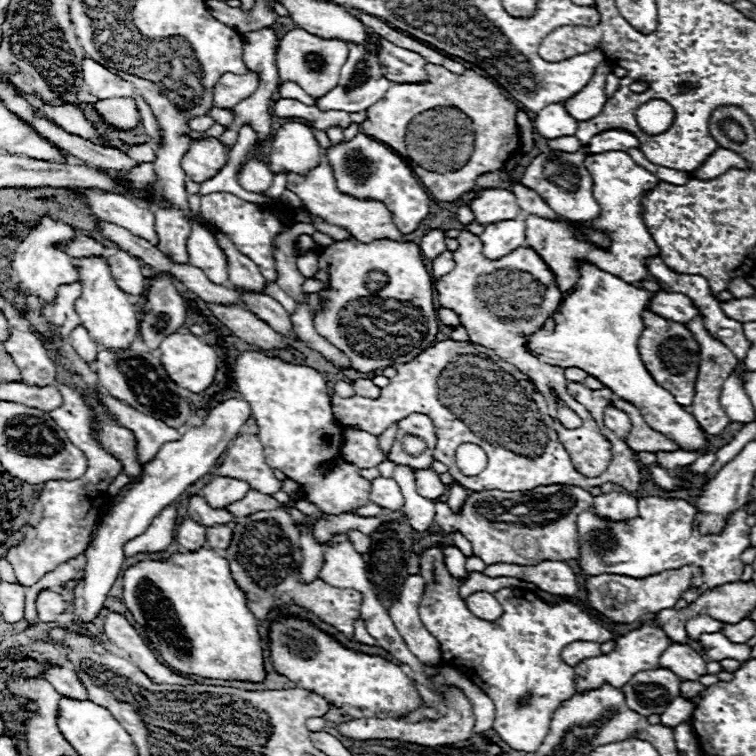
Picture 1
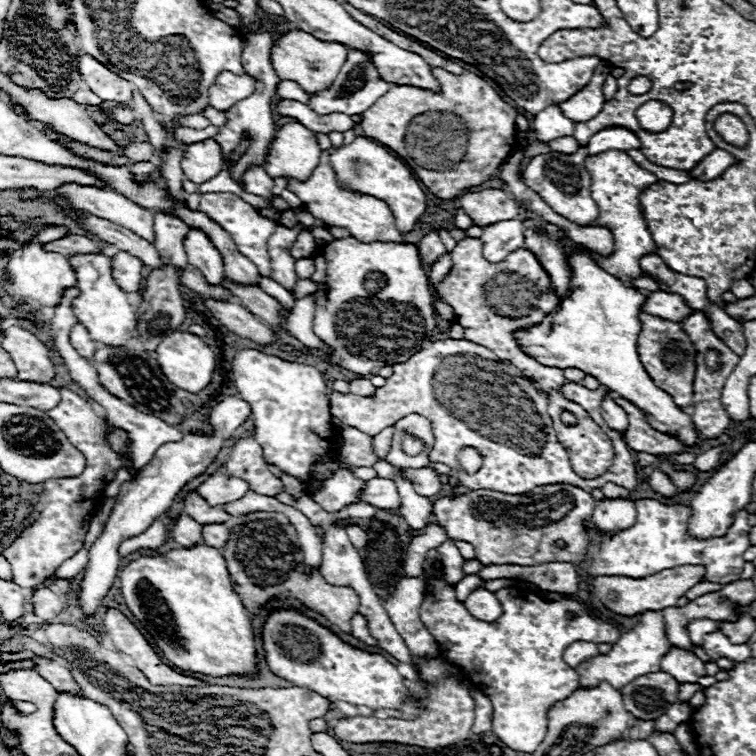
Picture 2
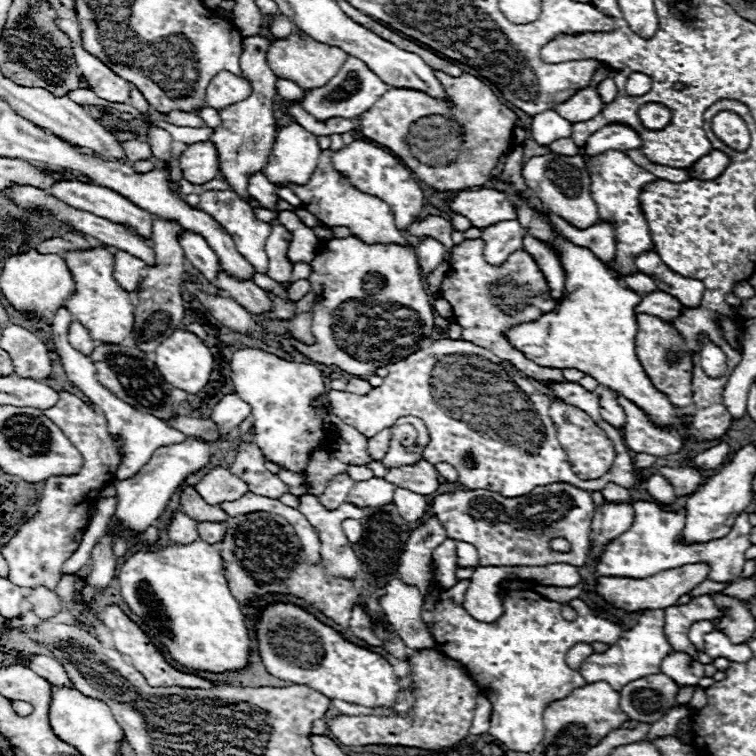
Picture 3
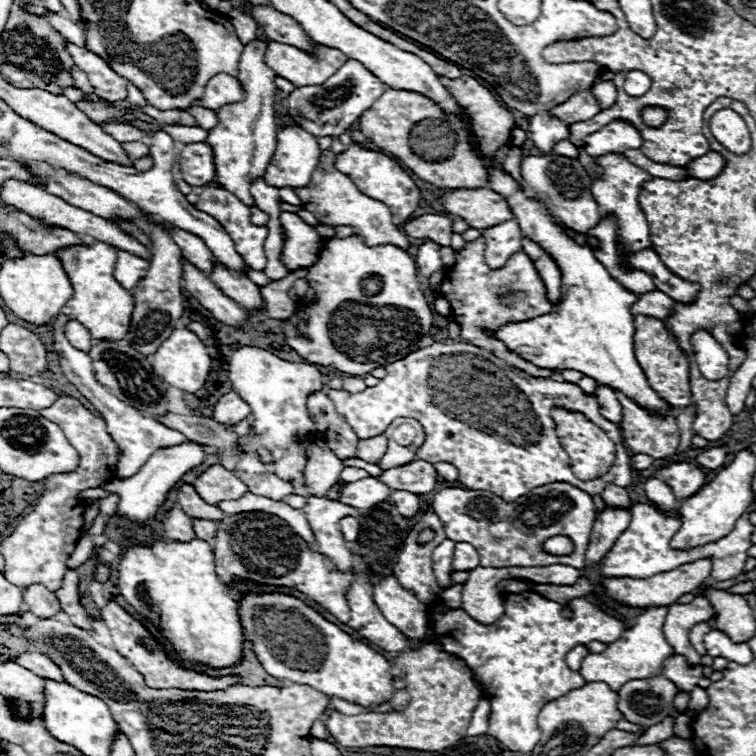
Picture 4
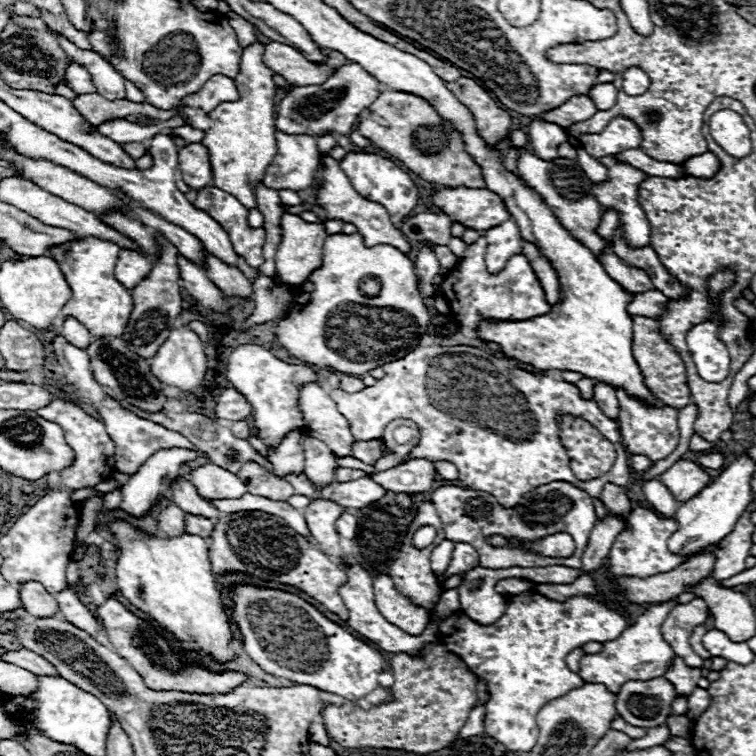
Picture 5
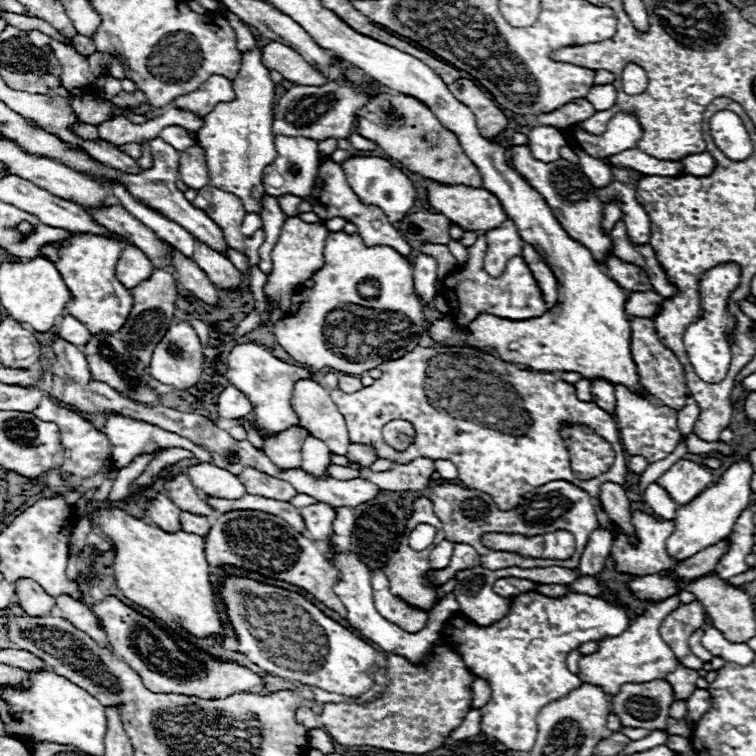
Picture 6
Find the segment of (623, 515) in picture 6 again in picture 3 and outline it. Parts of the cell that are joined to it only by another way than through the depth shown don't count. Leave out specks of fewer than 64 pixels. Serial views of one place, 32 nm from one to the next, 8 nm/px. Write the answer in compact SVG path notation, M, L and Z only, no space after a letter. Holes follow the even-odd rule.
M612 482L604 486L602 494L604 494L606 500L624 500L624 502L630 500L630 490L626 490L626 488L622 488L622 486L616 486L616 484L612 484Z

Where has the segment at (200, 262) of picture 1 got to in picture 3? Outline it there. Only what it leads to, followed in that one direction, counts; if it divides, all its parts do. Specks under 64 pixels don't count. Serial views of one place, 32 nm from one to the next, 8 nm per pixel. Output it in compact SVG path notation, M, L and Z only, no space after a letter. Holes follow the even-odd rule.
M184 232L180 236L180 244L184 248L186 260L194 268L198 268L206 276L206 280L212 280L216 284L216 276L220 270L220 258L210 248L210 244L204 240L204 236L200 236L196 232Z

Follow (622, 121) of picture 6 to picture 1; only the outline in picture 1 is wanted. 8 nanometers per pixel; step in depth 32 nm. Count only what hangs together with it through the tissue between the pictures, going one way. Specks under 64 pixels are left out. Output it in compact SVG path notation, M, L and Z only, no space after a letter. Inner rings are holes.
M608 130L602 134L596 134L590 142L588 142L588 152L590 154L600 154L600 152L608 152L608 150L630 150L630 148L638 148L638 140L622 130Z

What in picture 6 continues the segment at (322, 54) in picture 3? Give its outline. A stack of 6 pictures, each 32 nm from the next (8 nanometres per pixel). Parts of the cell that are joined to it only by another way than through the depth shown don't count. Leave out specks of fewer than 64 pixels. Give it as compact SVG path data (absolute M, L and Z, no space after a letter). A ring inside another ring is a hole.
M270 42L264 46L262 64L266 64L266 68L270 70L280 72L286 80L296 82L300 86L326 84L326 78L316 68L312 68L296 50L280 42Z

